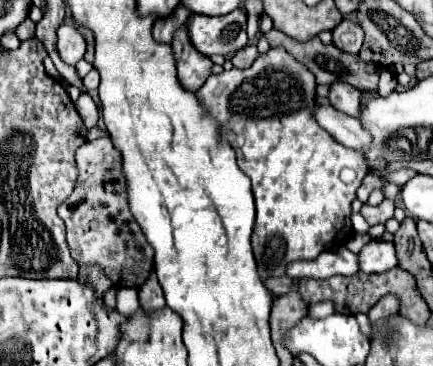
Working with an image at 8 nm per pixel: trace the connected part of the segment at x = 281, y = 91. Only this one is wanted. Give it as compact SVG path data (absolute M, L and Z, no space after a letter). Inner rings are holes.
M269 48L251 68L231 68L229 72L211 74L195 92L207 112L219 120L225 140L229 140L237 152L239 168L251 178L257 206L251 242L259 276L263 280L269 276L283 276L289 262L313 260L323 250L345 242L351 232L351 202L357 198L357 188L369 172L369 166L359 152L335 142L335 138L313 120L313 100L317 98L315 88L315 76L305 64L293 60L285 48Z

